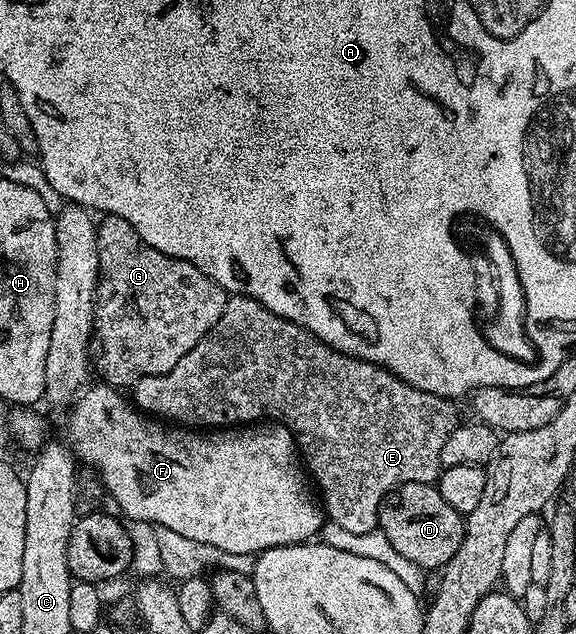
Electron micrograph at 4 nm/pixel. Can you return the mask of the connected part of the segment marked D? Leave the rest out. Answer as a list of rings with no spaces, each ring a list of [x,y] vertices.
[[[402,483],[385,496],[377,518],[379,530],[395,545],[395,550],[429,573],[446,567],[455,557],[463,545],[465,525],[466,520],[443,501],[443,493],[432,483]]]

